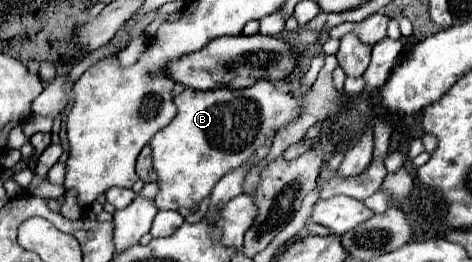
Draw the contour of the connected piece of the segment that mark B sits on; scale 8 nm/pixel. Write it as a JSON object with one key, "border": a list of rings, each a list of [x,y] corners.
{"border":[[[257,82],[243,90],[217,88],[203,92],[187,88],[175,96],[175,104],[179,112],[173,122],[149,142],[159,184],[155,204],[159,210],[187,208],[193,212],[227,172],[241,168],[267,138],[299,118],[303,106],[301,98],[277,90],[273,82]]]}

